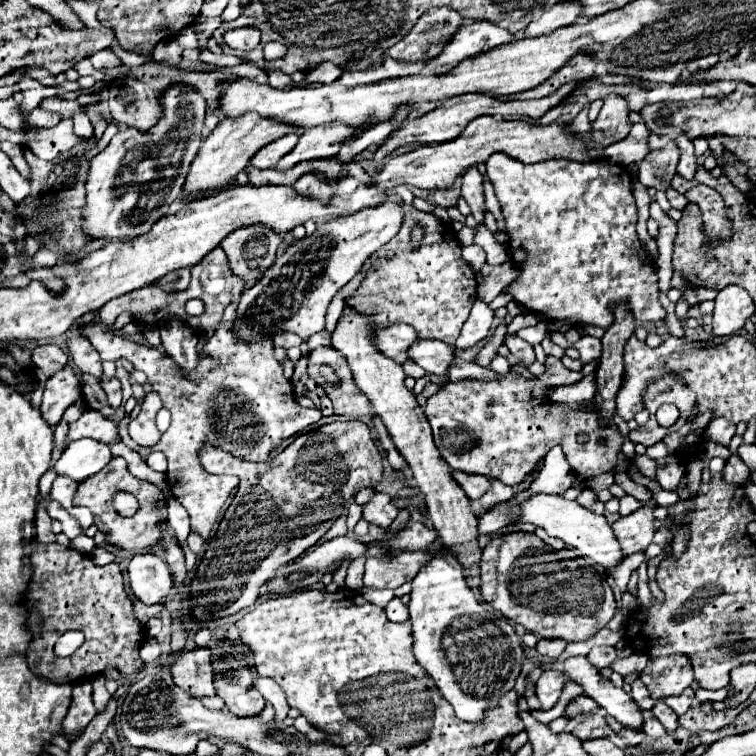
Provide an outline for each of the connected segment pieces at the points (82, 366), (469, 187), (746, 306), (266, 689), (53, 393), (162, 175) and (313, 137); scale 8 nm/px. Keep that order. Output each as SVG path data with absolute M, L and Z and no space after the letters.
M75 334L67 340L67 346L69 346L69 354L71 354L75 366L81 372L101 378L101 374L103 374L102 360L97 354L97 350L93 350L93 346L87 338L81 338L79 334Z
M469 168L463 176L463 198L467 200L467 204L471 206L471 214L477 220L477 224L483 224L485 218L485 192L483 192L483 176L479 174L477 168Z
M727 286L719 290L715 298L713 312L713 334L715 336L733 336L745 322L753 316L755 304L751 296L739 286Z
M251 668L251 672L253 672L253 676L255 676L255 686L257 686L257 690L263 694L263 698L265 698L267 702L273 704L273 708L275 708L275 718L277 718L277 720L285 720L285 718L287 718L287 712L289 712L289 704L287 704L287 698L285 698L285 694L283 694L283 690L281 690L273 680L259 676L259 674L255 672L255 668Z
M69 366L57 372L53 378L49 378L45 384L45 394L43 394L43 404L41 404L41 414L45 422L49 422L49 426L55 428L61 422L63 412L71 404L75 404L79 396L81 396L79 378L73 374Z
M179 84L161 98L163 118L149 132L121 130L111 144L91 160L85 180L87 202L81 212L83 232L93 240L129 240L147 234L153 222L169 214L169 206L181 194L185 174L201 144L205 100L191 86Z
M317 126L317 128L303 130L297 146L279 160L277 170L293 168L295 164L299 164L303 160L311 160L311 158L333 156L333 154L337 154L339 146L345 140L357 138L365 130L367 130L367 126L363 126L361 130L353 130L351 126Z

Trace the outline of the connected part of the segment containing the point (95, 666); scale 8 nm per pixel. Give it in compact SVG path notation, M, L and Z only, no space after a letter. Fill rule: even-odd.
M37 540L33 542L31 564L33 564L33 582L29 584L25 604L31 612L35 612L35 608L37 608L37 612L43 618L41 632L35 634L33 642L29 644L29 652L27 652L29 668L35 674L41 674L43 678L47 678L51 682L71 682L73 684L73 682L85 682L85 680L95 678L97 674L103 672L103 668L107 664L113 664L125 676L139 672L143 668L143 660L139 658L139 646L143 642L143 626L133 616L133 602L125 594L123 576L121 576L121 570L117 564L107 564L107 566L99 568L83 552L77 552L73 548L63 548L57 542L49 544L49 546L39 544ZM67 630L81 630L85 634L85 642L73 656L57 658L53 654L53 646L55 646L57 638L61 634L65 634Z

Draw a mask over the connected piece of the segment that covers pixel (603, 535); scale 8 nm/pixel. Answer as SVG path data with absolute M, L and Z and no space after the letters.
M533 494L533 498L529 498L521 504L521 514L517 520L519 522L531 522L531 524L543 528L549 536L563 540L571 548L579 548L583 552L583 556L595 558L595 562L607 570L615 568L623 560L623 552L619 548L619 542L615 540L613 530L607 524L605 516L597 516L597 514L589 512L587 508L579 506L577 502L565 500L561 496Z

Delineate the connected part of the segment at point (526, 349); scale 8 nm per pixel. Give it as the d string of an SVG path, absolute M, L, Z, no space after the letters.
M507 334L503 344L505 344L505 346L509 348L509 352L511 352L513 356L517 356L519 360L523 360L523 362L527 362L527 364L531 364L531 362L535 360L535 352L533 352L533 346L531 346L529 342L521 340L517 334Z

